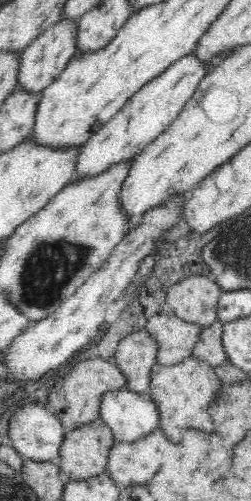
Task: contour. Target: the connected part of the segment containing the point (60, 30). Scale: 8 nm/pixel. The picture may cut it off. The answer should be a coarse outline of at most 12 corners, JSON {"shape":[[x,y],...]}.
{"shape":[[61,19],[23,48],[17,90],[42,92],[78,51]]}

